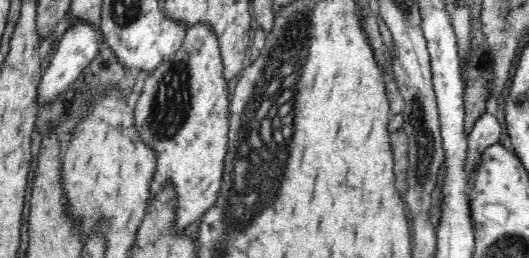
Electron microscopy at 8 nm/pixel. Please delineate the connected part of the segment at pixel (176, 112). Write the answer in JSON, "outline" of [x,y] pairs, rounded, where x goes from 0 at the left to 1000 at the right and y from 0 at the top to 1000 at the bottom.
{"outline":[[[376,85],[363,97],[352,120],[352,136],[344,159],[342,182],[321,221],[319,233],[304,236],[304,244],[285,275],[285,291],[274,310],[267,368],[261,372],[261,388],[251,426],[251,465],[255,465],[255,496],[263,512],[265,547],[285,566],[293,581],[293,671],[289,671],[289,702],[285,702],[285,740],[282,740],[282,779],[291,767],[291,756],[316,713],[327,713],[331,744],[335,744],[335,810],[331,810],[331,884],[346,895],[353,872],[372,857],[380,833],[406,795],[406,771],[410,771],[410,748],[418,725],[418,694],[422,686],[423,624],[429,601],[431,562],[431,508],[435,492],[433,446],[435,430],[435,360],[437,322],[425,310],[422,295],[422,233],[418,233],[418,194],[414,190],[414,163],[410,159],[410,132],[403,116],[403,101],[395,101],[395,85]]]}

